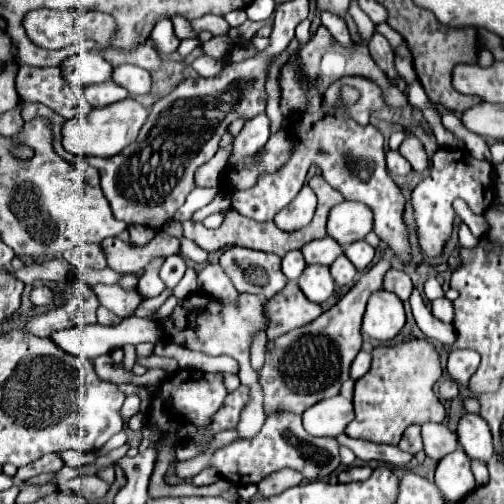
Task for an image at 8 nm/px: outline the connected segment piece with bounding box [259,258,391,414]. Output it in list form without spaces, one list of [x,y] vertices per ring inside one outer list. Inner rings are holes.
[[[381,258],[369,272],[361,274],[361,280],[327,312],[323,312],[317,320],[307,326],[295,328],[283,334],[279,340],[269,342],[265,364],[259,370],[259,384],[265,394],[265,412],[285,410],[285,406],[309,406],[325,400],[325,396],[337,396],[341,384],[349,378],[349,368],[357,352],[361,350],[361,318],[367,306],[367,300],[373,292],[377,292],[383,284],[383,278],[391,262]],[[331,348],[333,348],[333,364],[331,364]]]

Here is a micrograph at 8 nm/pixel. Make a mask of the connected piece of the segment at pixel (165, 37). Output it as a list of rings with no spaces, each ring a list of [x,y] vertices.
[[[159,20],[159,22],[155,24],[153,32],[151,32],[151,38],[153,38],[153,42],[155,42],[157,52],[163,52],[163,54],[169,54],[169,52],[177,50],[177,46],[179,46],[179,42],[181,42],[181,40],[175,36],[175,32],[173,32],[171,20]]]

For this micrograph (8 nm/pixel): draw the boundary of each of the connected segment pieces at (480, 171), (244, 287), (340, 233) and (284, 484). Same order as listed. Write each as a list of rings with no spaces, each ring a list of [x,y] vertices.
[[[441,148],[431,160],[431,172],[423,178],[411,194],[411,206],[417,220],[417,244],[427,260],[441,258],[447,240],[455,228],[455,208],[453,200],[461,198],[467,202],[471,212],[485,212],[495,200],[493,166],[489,162],[475,160],[467,150],[447,150]]]
[[[231,246],[221,254],[219,264],[239,292],[265,296],[263,300],[275,296],[287,282],[281,272],[281,258],[265,252]]]
[[[341,202],[331,208],[327,234],[341,246],[363,240],[373,230],[373,212],[363,202]]]
[[[283,468],[283,470],[277,470],[273,474],[269,474],[267,478],[263,478],[257,488],[259,488],[259,494],[263,498],[271,498],[271,496],[277,496],[281,492],[285,492],[287,488],[293,488],[293,486],[299,486],[303,482],[303,476],[301,472],[297,470],[291,470],[291,468]]]

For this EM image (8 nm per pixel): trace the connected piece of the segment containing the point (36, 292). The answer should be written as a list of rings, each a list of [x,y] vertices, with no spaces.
[[[39,286],[31,290],[31,302],[37,306],[51,306],[53,304],[53,290],[47,286]]]

